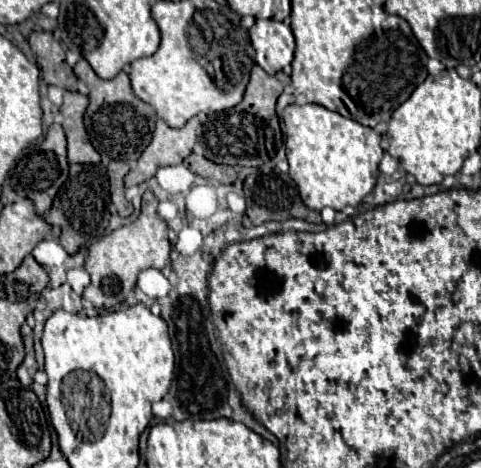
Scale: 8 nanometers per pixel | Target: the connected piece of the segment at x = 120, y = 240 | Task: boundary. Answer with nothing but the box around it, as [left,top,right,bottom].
[84,191,170,309]

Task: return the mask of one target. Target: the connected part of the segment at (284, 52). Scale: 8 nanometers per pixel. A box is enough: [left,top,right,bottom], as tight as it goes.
[250,19,294,73]

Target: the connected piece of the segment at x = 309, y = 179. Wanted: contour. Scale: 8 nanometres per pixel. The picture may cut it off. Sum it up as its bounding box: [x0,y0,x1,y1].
[284,105,384,211]

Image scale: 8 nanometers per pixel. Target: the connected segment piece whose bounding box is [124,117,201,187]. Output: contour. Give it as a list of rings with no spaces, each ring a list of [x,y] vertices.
[[[192,117],[180,129],[172,129],[162,119],[158,119],[150,145],[140,155],[138,165],[124,177],[124,185],[132,187],[148,181],[154,177],[158,167],[180,165],[192,153],[201,133],[198,129],[201,129],[198,117]]]

